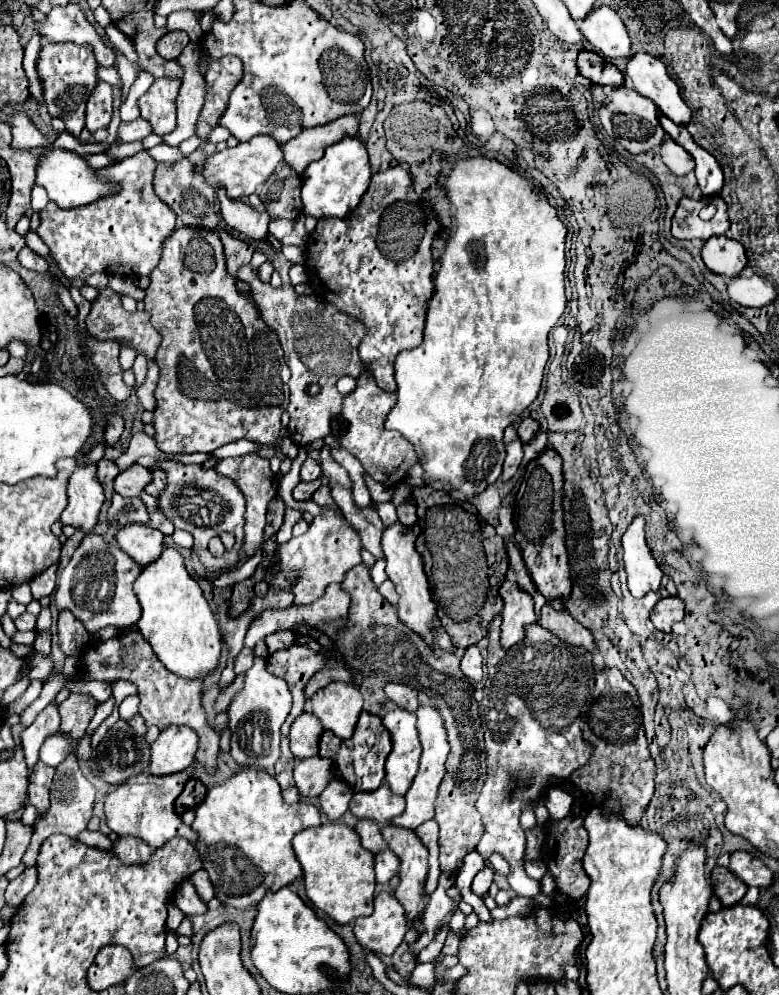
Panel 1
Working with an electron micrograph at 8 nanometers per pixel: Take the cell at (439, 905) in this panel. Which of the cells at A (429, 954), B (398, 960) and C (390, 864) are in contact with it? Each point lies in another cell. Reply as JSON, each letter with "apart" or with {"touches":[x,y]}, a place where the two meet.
{"A":{"touches":[431,940]},"B":{"touches":[412,953]},"C":"apart"}

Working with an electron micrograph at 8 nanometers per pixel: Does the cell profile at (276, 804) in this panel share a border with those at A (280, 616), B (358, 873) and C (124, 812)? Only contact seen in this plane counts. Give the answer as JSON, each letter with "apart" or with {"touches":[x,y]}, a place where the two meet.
{"A":"apart","B":{"touches":[293,848]},"C":{"touches":[195,834]}}

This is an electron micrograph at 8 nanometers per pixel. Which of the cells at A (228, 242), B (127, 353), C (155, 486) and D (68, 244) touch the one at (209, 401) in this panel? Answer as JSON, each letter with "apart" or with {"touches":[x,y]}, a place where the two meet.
{"A":{"touches":[225,255]},"B":"apart","C":"apart","D":{"touches":[161,251]}}

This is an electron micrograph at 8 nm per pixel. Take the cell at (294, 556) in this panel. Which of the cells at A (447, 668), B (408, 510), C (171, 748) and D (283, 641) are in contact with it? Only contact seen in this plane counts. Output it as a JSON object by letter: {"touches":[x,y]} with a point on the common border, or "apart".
{"A":{"touches":[349,570]},"B":"apart","C":"apart","D":"apart"}

